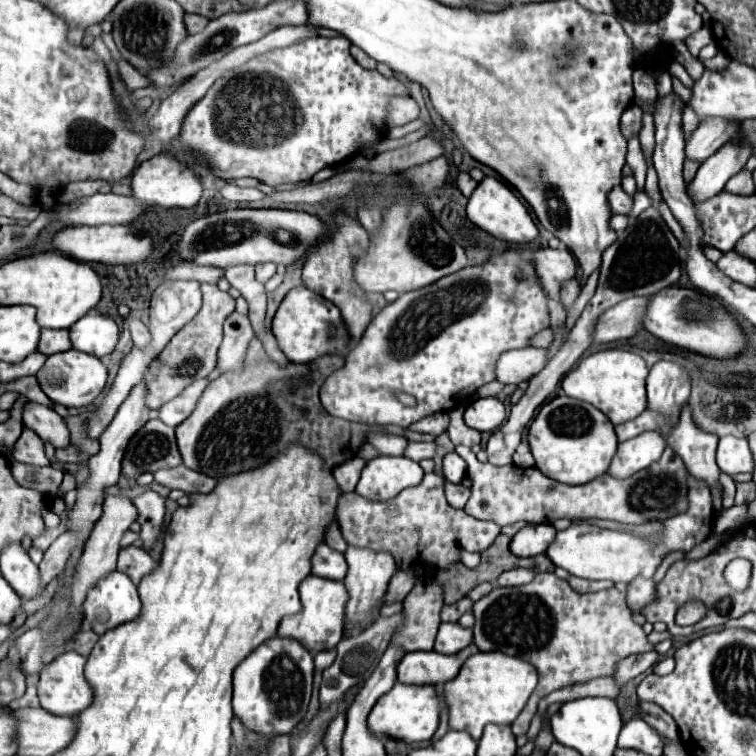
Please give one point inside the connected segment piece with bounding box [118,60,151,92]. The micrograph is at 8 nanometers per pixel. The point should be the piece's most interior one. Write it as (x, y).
(133, 79)

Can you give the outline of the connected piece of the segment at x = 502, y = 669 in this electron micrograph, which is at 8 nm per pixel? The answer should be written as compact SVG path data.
M501 651L475 653L469 657L455 679L445 683L443 695L449 703L449 727L465 729L475 741L481 739L483 727L489 723L511 725L525 709L527 699L537 687L537 671L523 659L509 657Z

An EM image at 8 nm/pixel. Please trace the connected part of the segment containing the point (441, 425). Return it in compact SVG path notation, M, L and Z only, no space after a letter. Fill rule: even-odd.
M437 413L437 415L429 415L413 425L409 425L409 431L417 431L417 433L431 433L431 435L441 435L443 431L447 431L449 425L449 415L447 413Z

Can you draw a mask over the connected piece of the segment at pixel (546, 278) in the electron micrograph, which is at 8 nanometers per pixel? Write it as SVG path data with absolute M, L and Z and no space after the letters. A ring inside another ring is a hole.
M565 247L535 249L535 251L527 253L527 259L533 263L541 285L547 289L549 297L553 297L553 299L559 297L561 281L575 277L577 265L575 265L575 259L569 249L565 255Z

